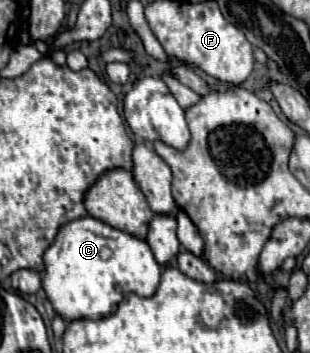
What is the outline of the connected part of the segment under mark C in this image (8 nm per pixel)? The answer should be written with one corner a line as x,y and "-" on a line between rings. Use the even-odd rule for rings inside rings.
83,216
61,226
43,260
43,290
55,312
65,320
77,320
79,316
99,320
109,316
127,292
153,296
161,276
161,266
145,240
111,228
93,216

